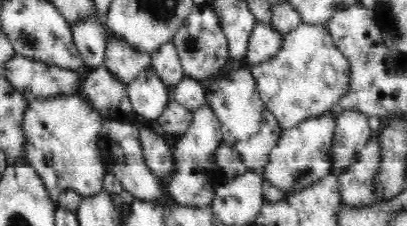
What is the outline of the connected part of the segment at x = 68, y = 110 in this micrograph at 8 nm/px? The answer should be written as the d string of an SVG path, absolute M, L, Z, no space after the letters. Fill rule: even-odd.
M60 93L35 99L25 109L22 120L25 158L55 207L65 191L78 192L85 198L104 190L103 178L110 166L107 156L98 147L103 121L81 94Z

